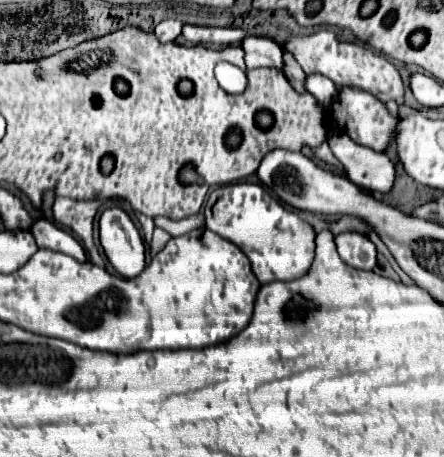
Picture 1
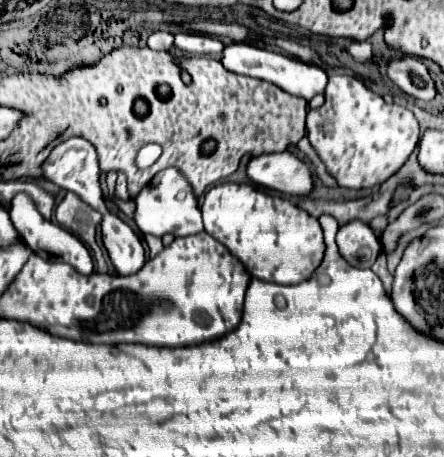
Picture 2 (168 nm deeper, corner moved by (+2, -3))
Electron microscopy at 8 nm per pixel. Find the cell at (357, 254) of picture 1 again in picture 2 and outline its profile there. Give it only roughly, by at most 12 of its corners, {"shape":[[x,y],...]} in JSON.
{"shape":[[352,220],[336,236],[342,258],[370,268],[382,250],[368,224]]}

